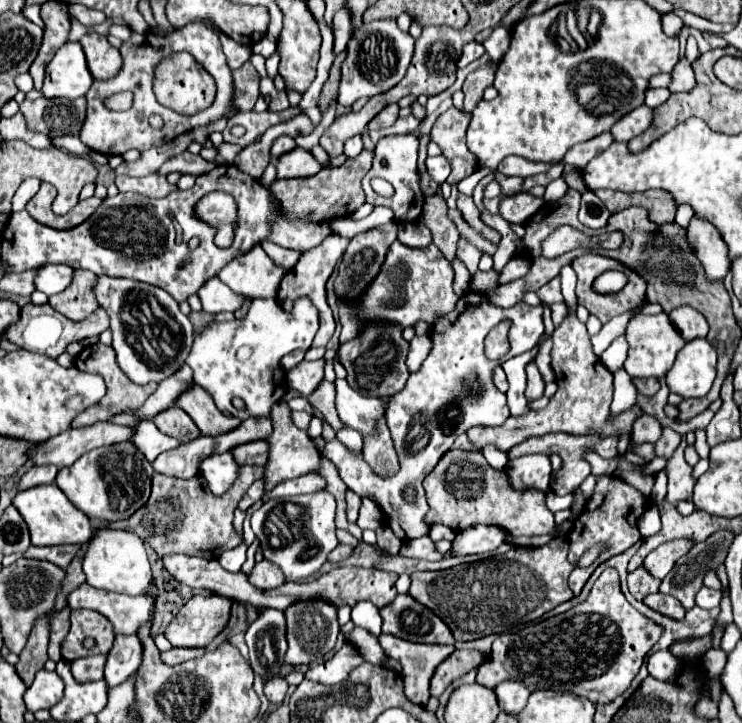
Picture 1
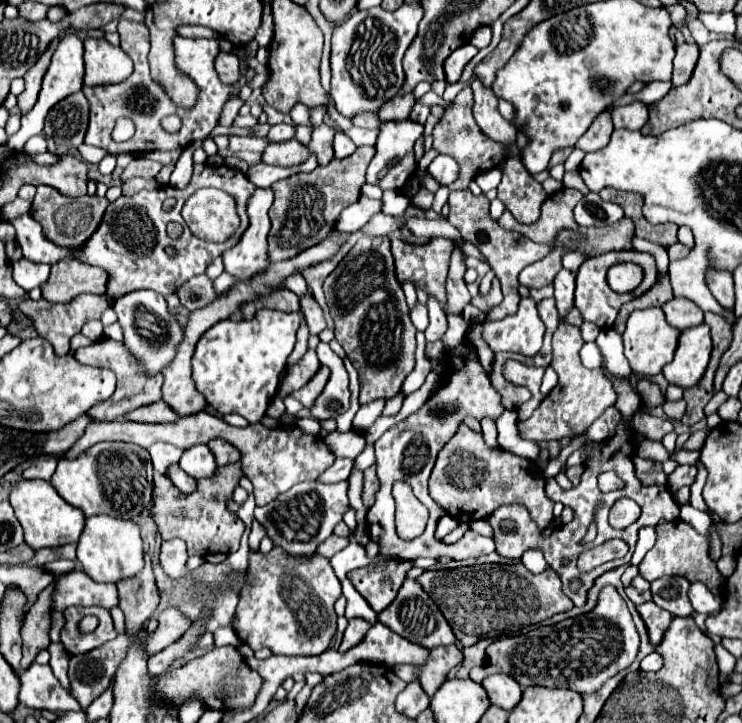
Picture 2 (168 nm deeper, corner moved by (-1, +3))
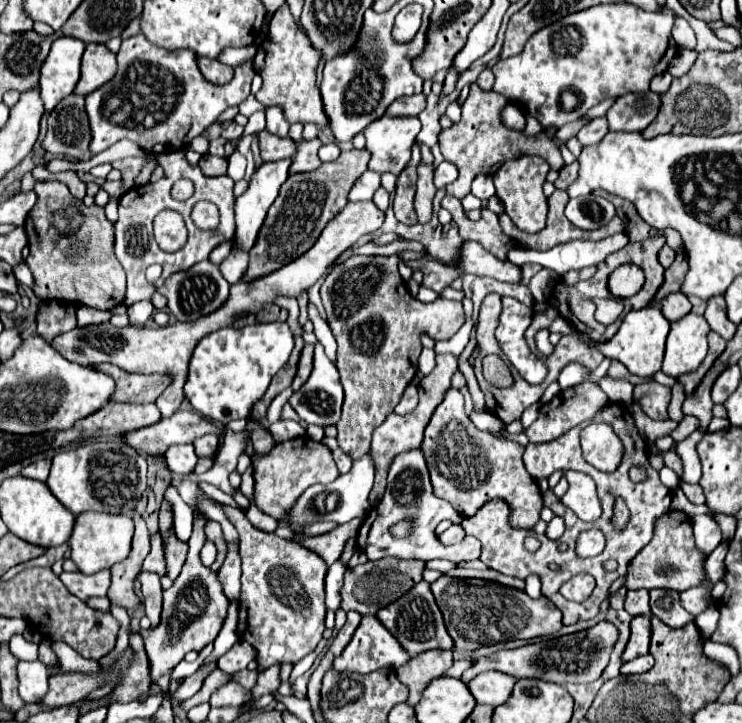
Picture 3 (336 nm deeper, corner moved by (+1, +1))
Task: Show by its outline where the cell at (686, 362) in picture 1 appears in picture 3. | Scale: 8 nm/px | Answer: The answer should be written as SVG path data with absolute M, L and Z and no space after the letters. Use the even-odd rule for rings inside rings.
M689 312L685 318L671 322L667 336L667 348L663 358L663 372L679 378L681 374L697 370L707 356L709 324L703 316Z

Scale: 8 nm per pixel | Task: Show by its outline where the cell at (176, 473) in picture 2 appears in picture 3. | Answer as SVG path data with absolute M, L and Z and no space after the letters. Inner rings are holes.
M225 506L225 512L239 532L239 554L243 560L241 602L237 636L257 650L257 662L265 668L283 662L299 662L315 650L325 630L325 574L327 564L301 544L251 526L241 510Z

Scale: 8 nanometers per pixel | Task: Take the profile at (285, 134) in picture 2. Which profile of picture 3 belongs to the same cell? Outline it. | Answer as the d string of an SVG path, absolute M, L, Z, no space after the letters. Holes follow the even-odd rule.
M269 106L265 110L267 114L267 130L277 134L277 136L287 136L289 132L289 122L285 120L285 114L283 114L283 108L281 106Z

